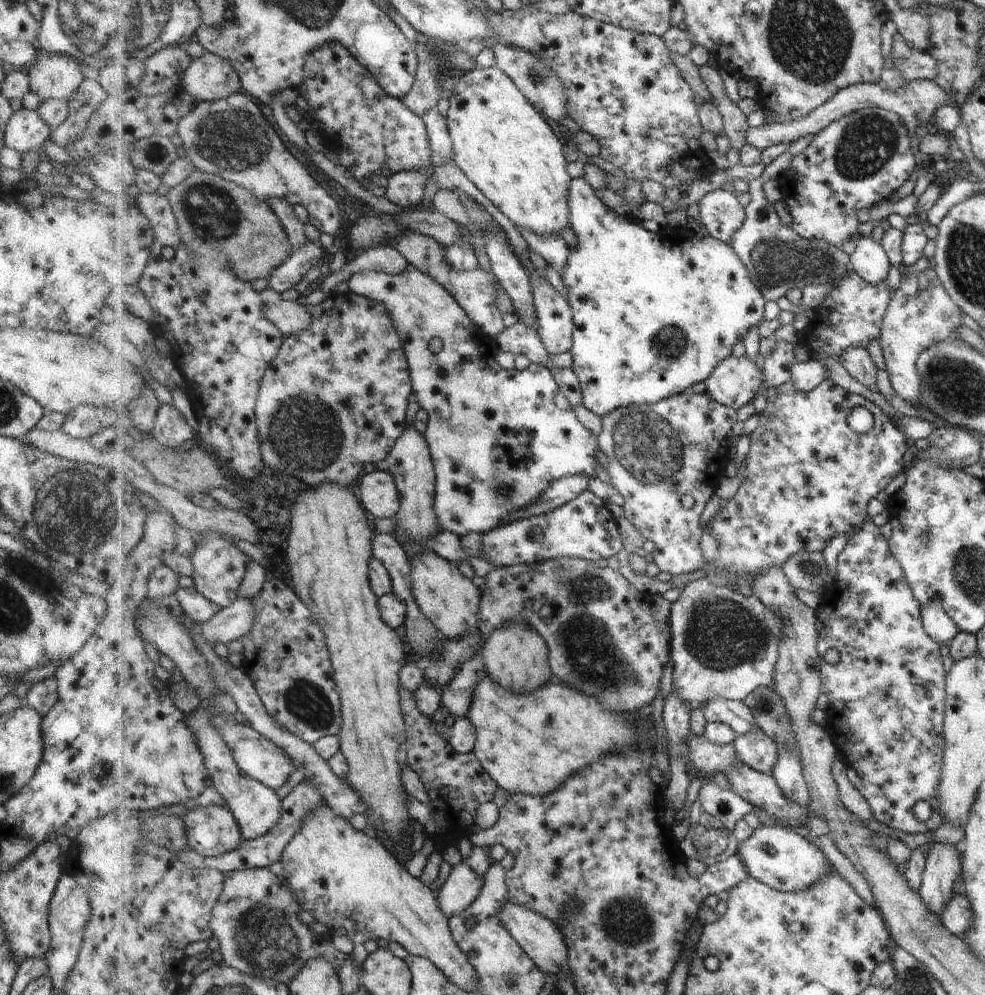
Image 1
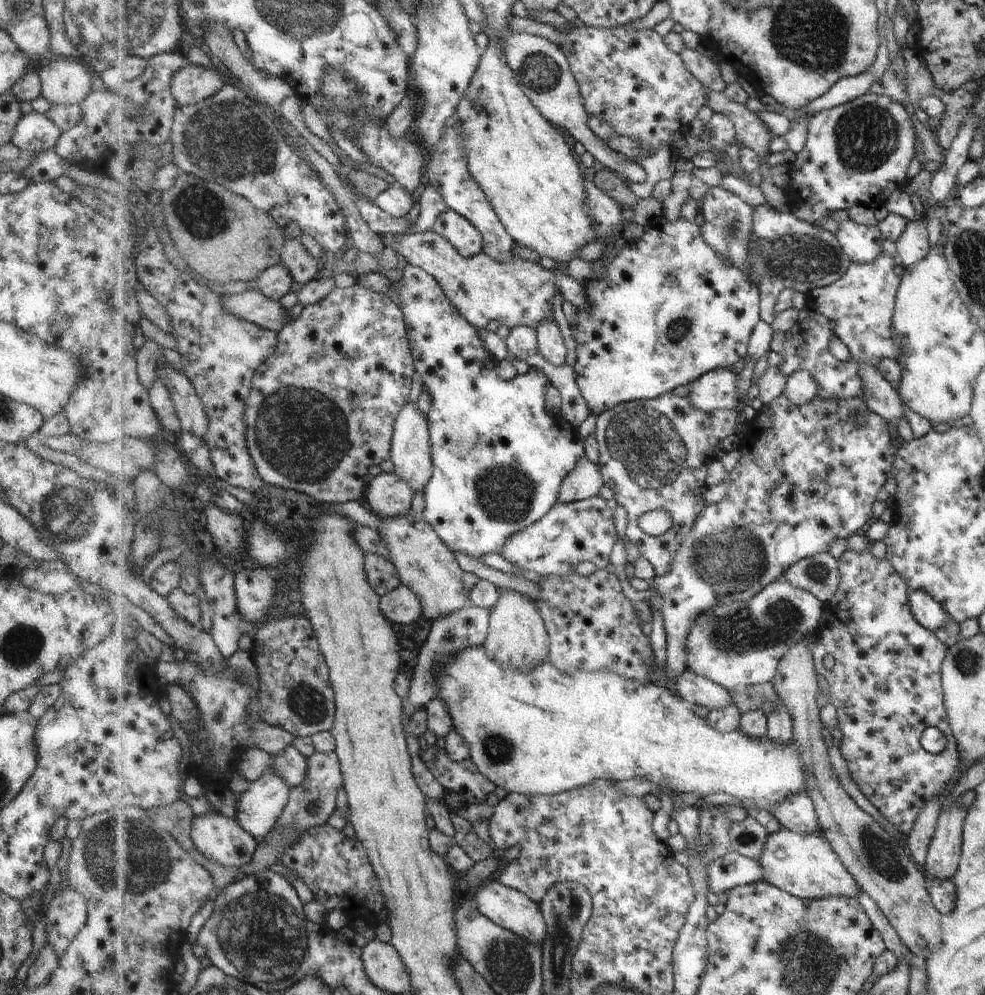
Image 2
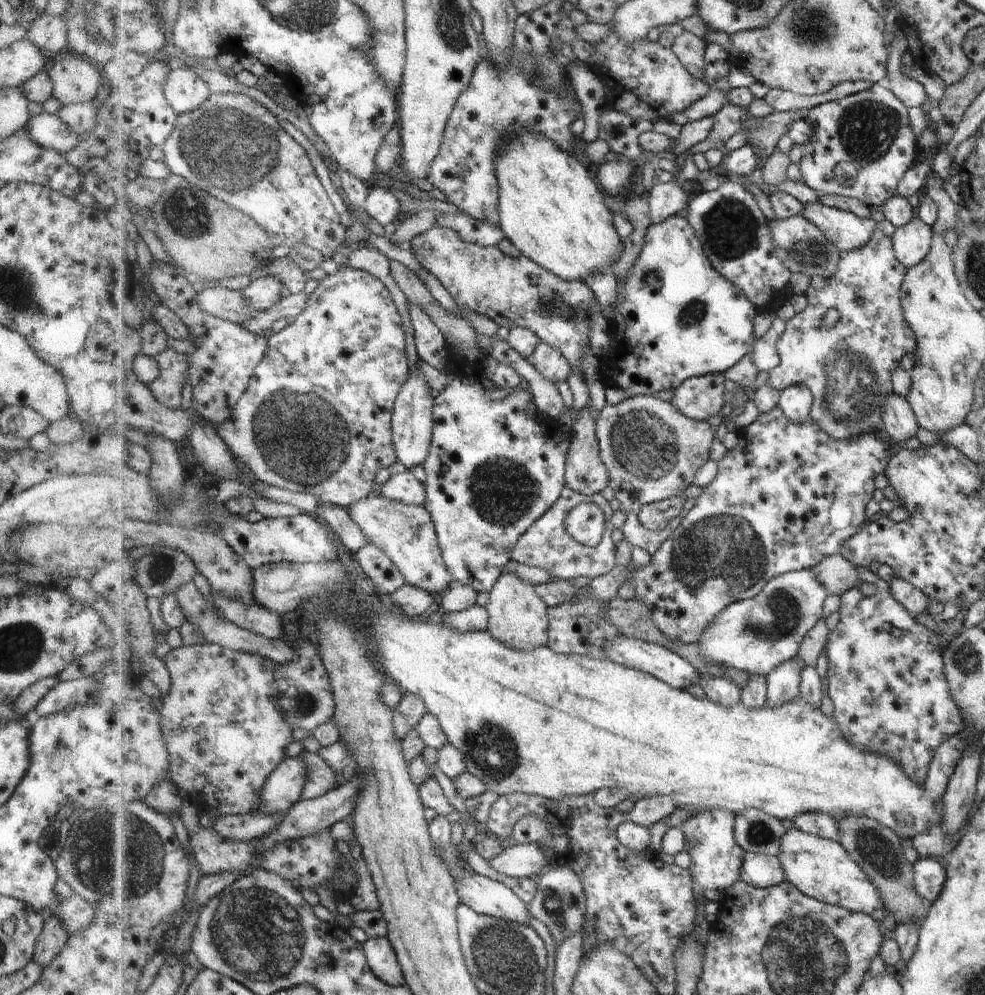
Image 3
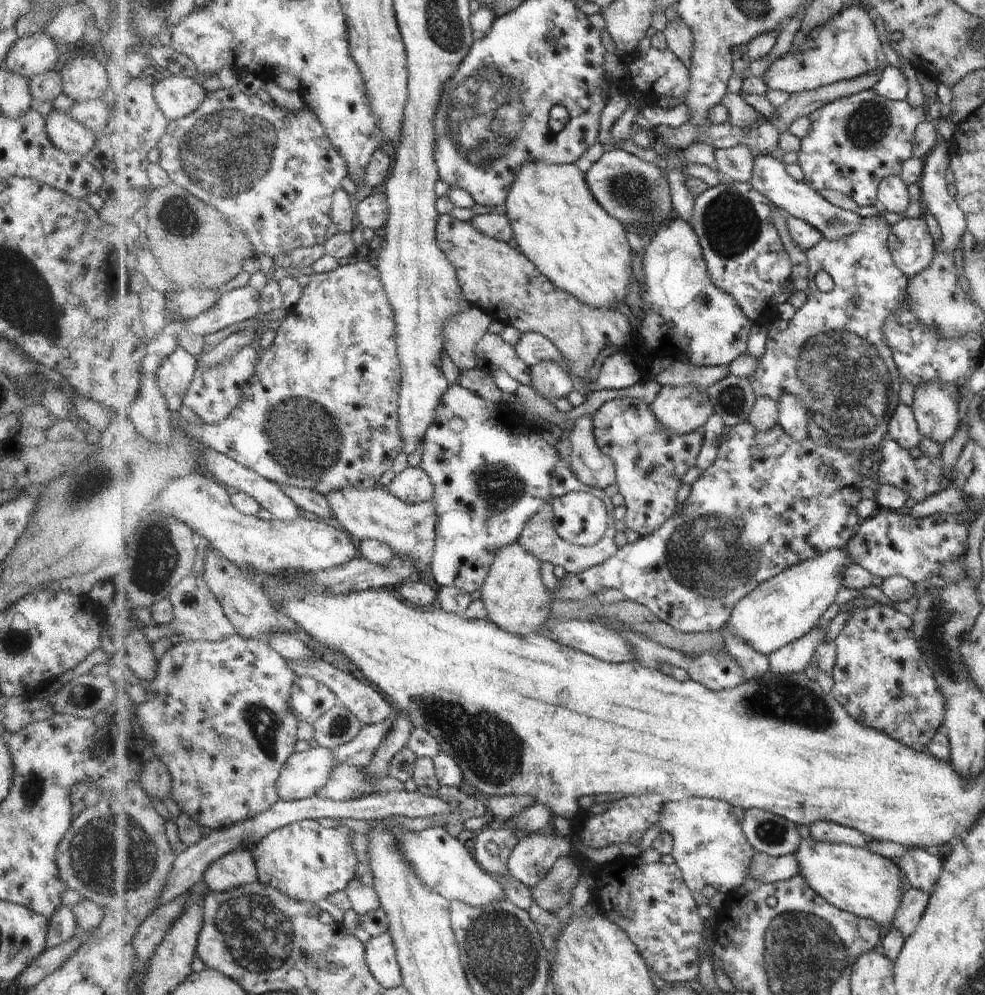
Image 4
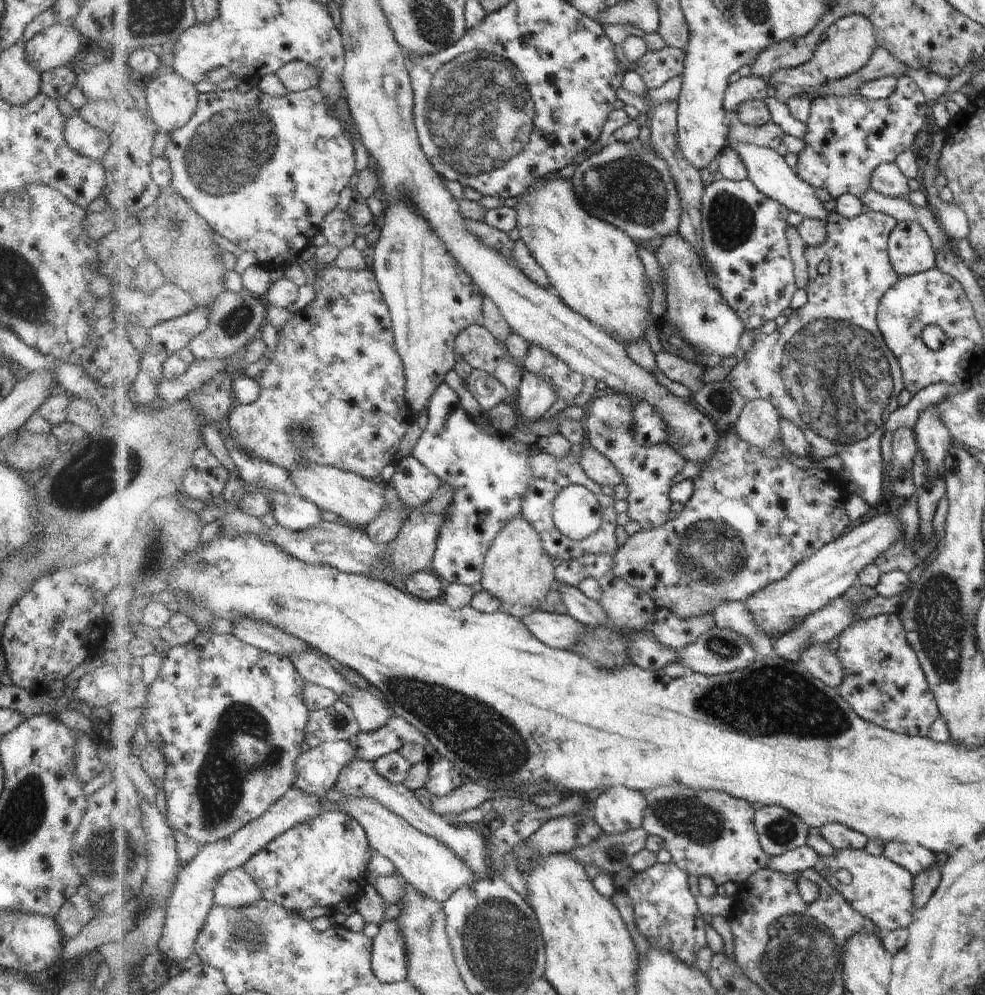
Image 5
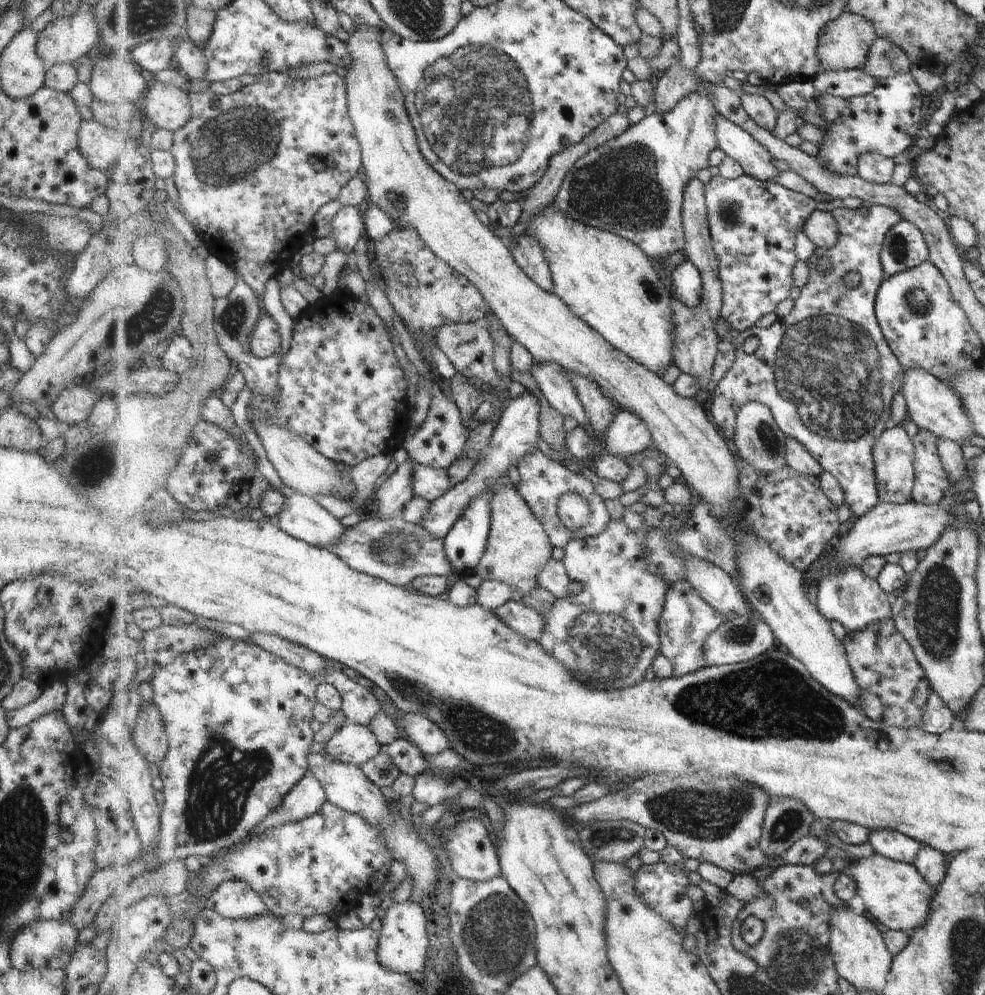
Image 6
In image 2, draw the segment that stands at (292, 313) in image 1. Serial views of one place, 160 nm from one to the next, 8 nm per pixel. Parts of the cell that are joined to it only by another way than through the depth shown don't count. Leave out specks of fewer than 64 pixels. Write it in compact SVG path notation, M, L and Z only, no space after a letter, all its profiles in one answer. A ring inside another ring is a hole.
M247 290L240 295L225 295L224 305L235 316L278 333L290 322L287 310L279 302L258 291Z

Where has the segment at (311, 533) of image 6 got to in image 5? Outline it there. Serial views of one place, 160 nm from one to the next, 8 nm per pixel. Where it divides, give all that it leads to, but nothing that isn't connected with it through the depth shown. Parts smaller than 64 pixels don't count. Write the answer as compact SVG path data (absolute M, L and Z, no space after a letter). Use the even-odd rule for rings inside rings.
M263 490L263 494L271 505L276 522L293 532L305 530L322 521L319 518L322 510L309 499L269 490Z

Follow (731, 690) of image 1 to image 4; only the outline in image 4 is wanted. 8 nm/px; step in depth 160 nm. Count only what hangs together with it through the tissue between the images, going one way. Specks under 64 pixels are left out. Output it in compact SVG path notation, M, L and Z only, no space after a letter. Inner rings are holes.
M835 548L789 568L739 601L727 622L727 630L749 642L753 650L770 656L775 650L803 638L817 627L821 614L835 604L837 592L845 586L845 570L853 564L855 560L847 548Z

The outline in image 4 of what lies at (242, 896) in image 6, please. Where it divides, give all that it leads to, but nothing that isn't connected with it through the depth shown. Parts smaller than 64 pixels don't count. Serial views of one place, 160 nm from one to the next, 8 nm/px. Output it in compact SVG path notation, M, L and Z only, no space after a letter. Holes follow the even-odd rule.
M240 849L225 854L211 864L205 872L204 882L213 892L229 892L239 886L249 886L257 882L258 868L249 849Z

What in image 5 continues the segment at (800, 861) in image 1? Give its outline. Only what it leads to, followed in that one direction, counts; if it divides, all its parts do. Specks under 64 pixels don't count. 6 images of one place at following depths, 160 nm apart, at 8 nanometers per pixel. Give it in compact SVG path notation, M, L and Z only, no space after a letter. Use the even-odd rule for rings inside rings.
M847 848L834 850L831 856L823 857L821 875L835 886L837 892L845 896L845 900L861 912L864 918L869 918L877 927L888 931L907 928L914 920L914 877L907 868L896 864L883 854L871 856L867 850ZM845 869L852 875L850 884L841 884L834 876L834 870Z

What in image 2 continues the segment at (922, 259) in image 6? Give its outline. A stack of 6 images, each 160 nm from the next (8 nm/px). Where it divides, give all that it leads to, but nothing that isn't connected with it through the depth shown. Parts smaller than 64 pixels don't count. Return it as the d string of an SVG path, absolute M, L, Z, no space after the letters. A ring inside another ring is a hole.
M907 221L906 231L896 246L898 258L905 268L918 263L929 248L925 226L921 222Z

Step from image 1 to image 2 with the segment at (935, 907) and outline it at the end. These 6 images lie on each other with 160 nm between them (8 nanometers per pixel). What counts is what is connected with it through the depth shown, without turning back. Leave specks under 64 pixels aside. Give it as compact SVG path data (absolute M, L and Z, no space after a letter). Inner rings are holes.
M958 798L938 814L921 871L936 881L950 880L961 860L962 822L966 810Z

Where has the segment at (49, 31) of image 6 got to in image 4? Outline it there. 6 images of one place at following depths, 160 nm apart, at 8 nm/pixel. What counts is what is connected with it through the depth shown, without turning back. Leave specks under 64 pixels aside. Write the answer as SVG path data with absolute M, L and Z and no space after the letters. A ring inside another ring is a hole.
M37 31L29 36L17 38L12 46L9 46L2 66L31 79L52 69L61 51L62 47L55 44L53 38Z

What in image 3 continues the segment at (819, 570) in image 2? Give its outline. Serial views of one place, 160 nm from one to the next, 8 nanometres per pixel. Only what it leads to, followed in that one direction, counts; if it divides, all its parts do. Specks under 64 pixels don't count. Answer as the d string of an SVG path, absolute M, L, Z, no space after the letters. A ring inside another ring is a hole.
M841 554L828 556L809 570L812 575L814 573L829 595L840 597L861 583L858 567Z

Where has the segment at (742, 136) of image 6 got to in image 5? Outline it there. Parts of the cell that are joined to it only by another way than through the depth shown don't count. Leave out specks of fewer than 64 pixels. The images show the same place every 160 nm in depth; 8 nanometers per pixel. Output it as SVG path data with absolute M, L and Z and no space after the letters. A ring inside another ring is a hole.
M729 143L745 161L750 179L755 183L761 192L764 192L772 199L778 200L790 211L801 214L803 219L815 219L828 223L831 212L825 210L823 202L817 198L815 187L812 187L806 180L803 180L796 172L791 170L784 156L781 156L775 149L760 147L745 143Z

